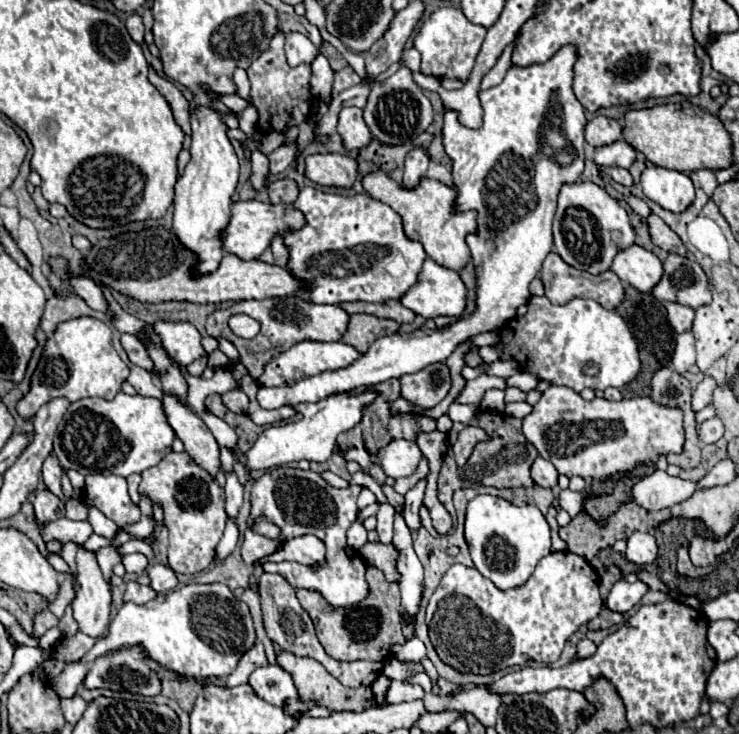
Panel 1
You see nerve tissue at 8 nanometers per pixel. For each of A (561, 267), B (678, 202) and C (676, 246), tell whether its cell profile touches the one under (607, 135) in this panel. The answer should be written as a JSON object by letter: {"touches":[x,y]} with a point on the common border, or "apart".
{"A":"apart","B":"apart","C":"apart"}

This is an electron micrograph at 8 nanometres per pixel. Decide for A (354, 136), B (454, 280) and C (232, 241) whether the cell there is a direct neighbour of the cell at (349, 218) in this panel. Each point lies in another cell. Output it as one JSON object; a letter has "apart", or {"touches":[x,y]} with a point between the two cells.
{"A":"apart","B":{"touches":[416,283]},"C":{"touches":[304,220]}}

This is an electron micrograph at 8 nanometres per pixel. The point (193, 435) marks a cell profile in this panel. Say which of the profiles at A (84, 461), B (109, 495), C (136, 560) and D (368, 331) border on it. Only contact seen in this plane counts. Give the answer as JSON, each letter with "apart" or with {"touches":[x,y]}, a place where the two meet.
{"A":{"touches":[167,419]},"B":"apart","C":"apart","D":"apart"}

